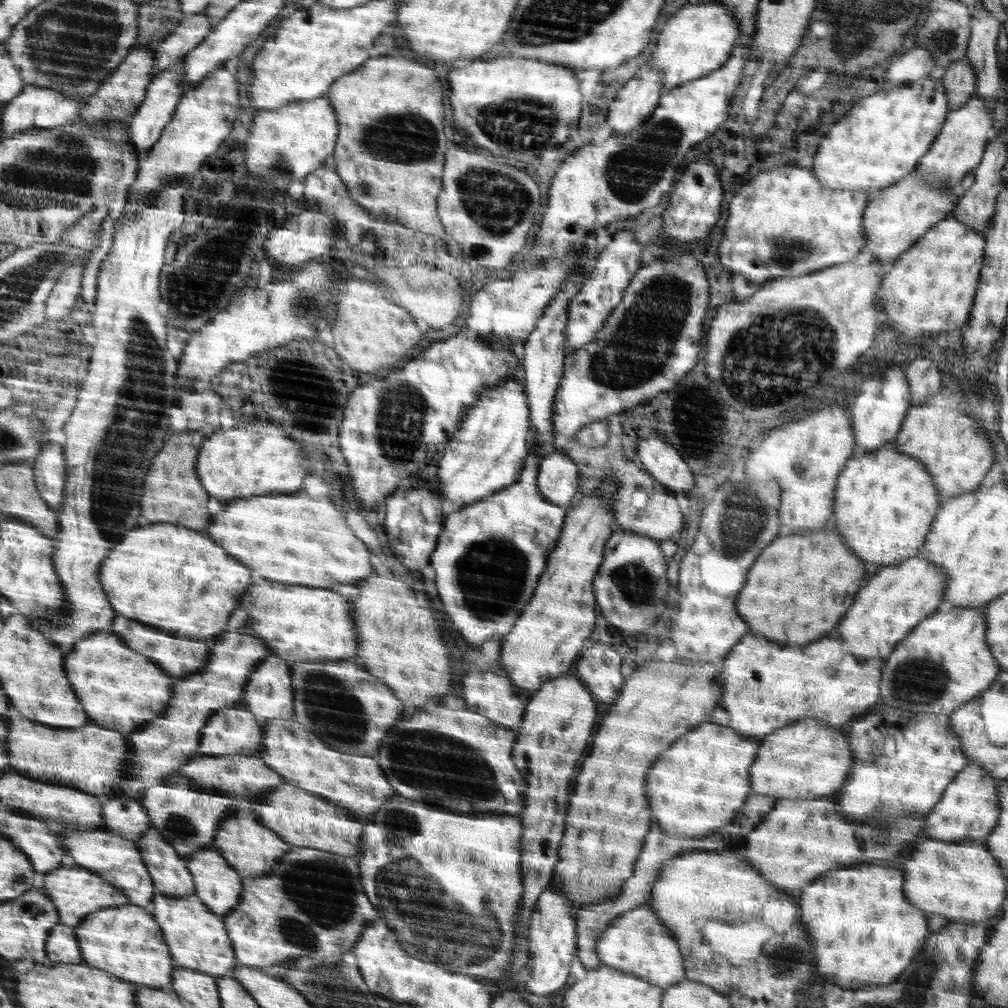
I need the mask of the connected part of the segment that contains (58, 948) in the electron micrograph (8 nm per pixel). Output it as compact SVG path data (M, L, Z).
M65 924L54 929L49 938L48 951L54 962L66 962L66 964L82 964L82 948L80 937L76 934L76 927Z

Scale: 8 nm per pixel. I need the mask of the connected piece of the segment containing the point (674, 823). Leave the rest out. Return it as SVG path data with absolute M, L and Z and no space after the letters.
M706 720L693 731L674 742L662 760L654 764L648 776L650 804L654 804L654 822L662 824L664 832L677 838L708 835L724 827L740 814L753 792L750 773L757 760L762 739L744 737L732 728Z

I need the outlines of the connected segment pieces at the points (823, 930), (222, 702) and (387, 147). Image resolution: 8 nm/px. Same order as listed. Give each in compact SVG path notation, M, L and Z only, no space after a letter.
M881 861L871 864L859 864L837 871L822 874L812 882L799 896L802 900L802 912L806 912L806 924L810 924L810 936L816 936L819 980L830 978L840 988L862 988L856 984L881 985L893 983L913 960L924 951L924 944L932 933L928 929L928 912L924 912L906 897L904 868L898 868L899 862Z
M238 609L230 619L230 632L226 636L216 638L216 646L212 650L210 664L198 674L188 676L186 680L178 682L174 688L174 708L166 712L166 716L154 720L152 728L141 728L129 735L133 741L133 769L131 777L124 786L120 795L124 799L140 800L144 789L155 788L162 784L162 780L180 770L192 758L200 755L200 744L204 736L204 724L212 719L222 708L244 706L245 688L248 680L262 660L272 655L272 649L265 644L261 637L254 638L251 630L246 630L246 609Z
M376 56L357 71L341 76L325 92L338 114L339 138L333 152L337 172L362 208L368 208L380 220L398 220L410 228L441 237L448 253L464 259L462 246L446 234L437 213L437 196L442 192L442 175L446 156L446 136L442 130L444 104L442 84L436 74L422 62L402 56Z

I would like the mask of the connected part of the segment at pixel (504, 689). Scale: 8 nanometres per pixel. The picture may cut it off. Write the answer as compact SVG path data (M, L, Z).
M470 671L462 678L460 694L462 694L460 698L464 698L466 701L468 709L482 713L482 716L487 716L490 720L497 721L498 724L515 730L521 726L522 720L524 720L526 706L528 706L533 693L529 690L524 692L506 676L501 677L492 673L492 671Z

